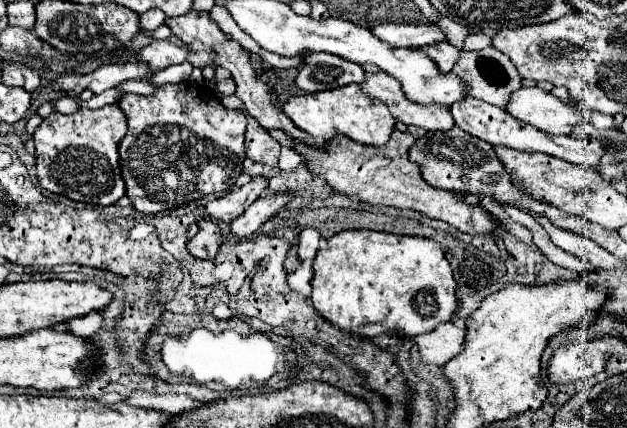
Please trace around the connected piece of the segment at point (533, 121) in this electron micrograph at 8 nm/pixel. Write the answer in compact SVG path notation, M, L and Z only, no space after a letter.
M522 87L514 91L506 111L512 117L552 135L568 135L578 123L588 119L586 113L578 111L574 105L564 105L540 87Z

